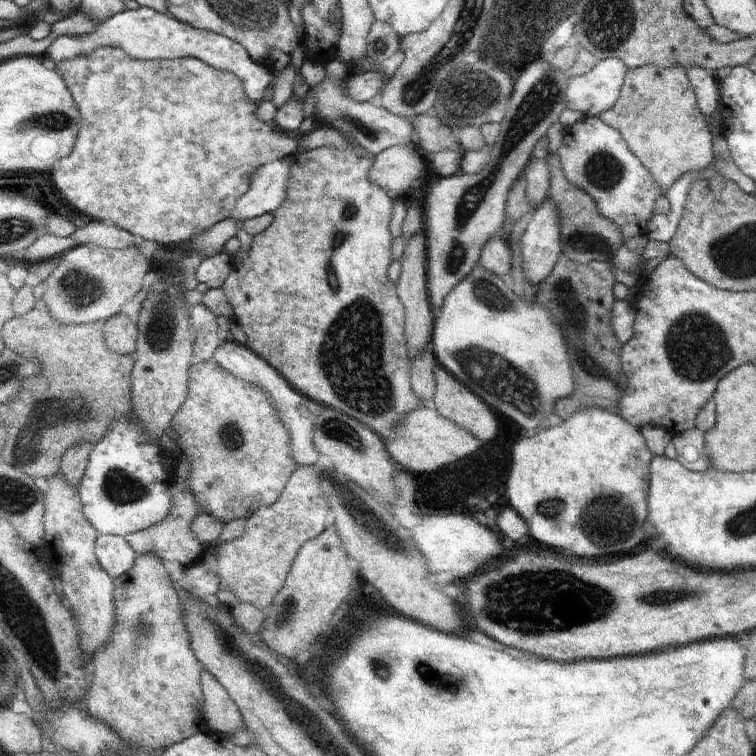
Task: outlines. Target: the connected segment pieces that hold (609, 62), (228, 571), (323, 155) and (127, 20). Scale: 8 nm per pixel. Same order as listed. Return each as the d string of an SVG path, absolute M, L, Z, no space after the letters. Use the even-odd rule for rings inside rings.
M610 58L597 61L594 70L590 70L584 76L571 76L566 90L567 109L578 114L582 112L586 117L598 116L601 112L606 112L616 104L626 72L628 66L620 58Z
M320 464L314 466L298 466L286 483L284 492L272 506L260 508L253 512L244 526L244 534L234 541L218 541L214 546L208 548L209 553L215 554L214 564L216 572L220 576L222 588L228 588L238 603L252 604L256 608L266 610L274 596L284 588L285 580L291 571L292 563L303 544L316 538L330 523L333 522L328 502L322 496L320 490Z
M348 142L348 149L337 149L334 146L322 146L315 149L309 149L306 152L298 152L295 155L287 156L290 162L290 180L286 188L286 200L282 206L273 212L274 222L266 230L257 234L253 239L250 249L246 255L239 259L232 260L230 274L226 282L221 286L224 290L224 296L232 306L234 320L240 324L240 328L246 334L245 346L252 352L256 352L260 358L264 358L270 366L274 366L286 382L298 390L300 394L312 398L314 402L320 402L324 407L336 409L352 418L364 423L367 427L374 430L378 436L390 436L394 432L396 424L412 410L423 406L422 400L414 394L412 384L410 384L411 359L408 357L408 348L406 348L406 338L404 334L405 308L398 298L396 292L396 283L388 277L388 268L392 264L392 235L389 230L390 214L394 206L386 190L374 186L368 180L368 172L374 164L376 155L370 154L368 150L363 150L364 155L360 155L358 144Z
M140 6L136 9L126 9L120 14L103 20L96 26L96 30L90 32L88 36L82 36L81 38L80 36L76 36L76 38L59 36L52 41L45 52L48 55L48 63L55 64L60 60L72 60L72 58L82 56L82 54L88 56L100 46L122 48L134 60L198 58L198 60L206 62L208 66L212 66L216 70L232 72L242 82L248 100L258 104L262 102L262 96L264 96L266 88L273 82L273 74L268 68L254 62L246 48L238 42L234 42L226 36L214 34L214 32L208 32L208 30L194 28L194 26L190 26L186 22L180 22L172 16L160 14L152 8Z

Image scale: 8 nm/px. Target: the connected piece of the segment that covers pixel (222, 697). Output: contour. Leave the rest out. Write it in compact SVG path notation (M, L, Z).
M208 670L202 672L201 685L205 700L203 715L209 732L233 733L246 730L238 707Z

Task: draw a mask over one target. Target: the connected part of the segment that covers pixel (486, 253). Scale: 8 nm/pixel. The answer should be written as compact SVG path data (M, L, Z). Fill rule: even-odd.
M500 237L490 238L480 254L479 265L484 270L496 274L500 278L507 279L512 268L512 251L508 243Z

